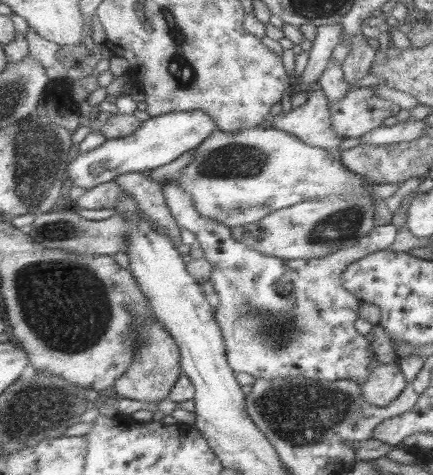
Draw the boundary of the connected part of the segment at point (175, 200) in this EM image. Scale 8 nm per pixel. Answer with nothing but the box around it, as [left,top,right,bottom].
[164,177,398,384]

